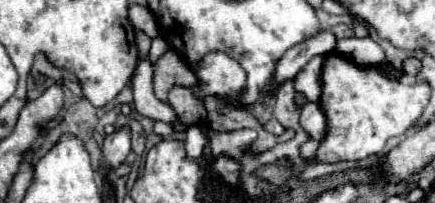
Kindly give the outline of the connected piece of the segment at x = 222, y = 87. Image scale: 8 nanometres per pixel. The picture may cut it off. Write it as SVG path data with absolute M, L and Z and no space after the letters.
M225 53L205 55L201 65L193 71L201 81L201 85L193 87L193 93L201 99L207 95L219 95L227 97L231 103L237 103L235 95L245 89L245 71Z

